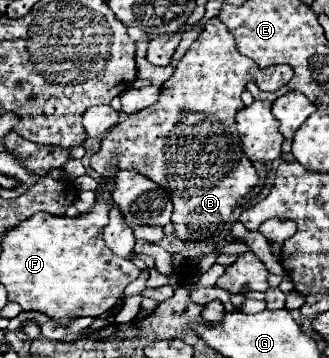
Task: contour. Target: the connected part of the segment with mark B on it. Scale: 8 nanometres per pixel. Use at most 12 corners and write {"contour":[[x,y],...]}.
{"contour":[[220,22],[90,158],[206,240],[258,184],[234,124],[260,68]]}

